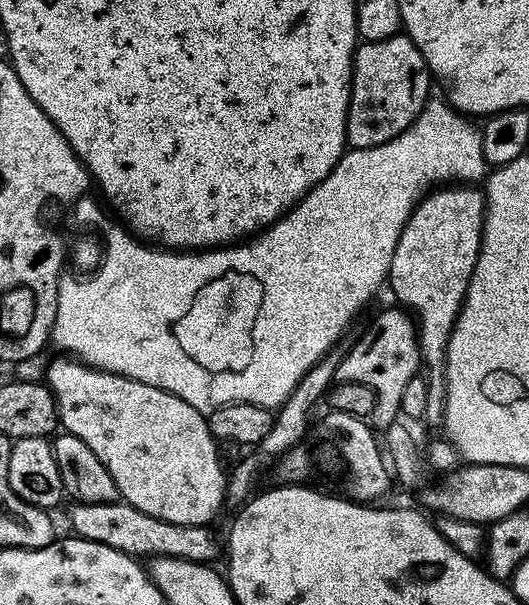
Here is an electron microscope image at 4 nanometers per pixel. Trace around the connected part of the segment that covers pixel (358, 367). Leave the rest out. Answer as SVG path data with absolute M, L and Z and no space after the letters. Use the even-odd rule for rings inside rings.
M383 309L376 314L374 323L359 336L358 343L345 351L337 377L343 382L363 382L374 390L378 403L368 421L375 431L384 432L399 421L404 388L408 388L408 380L419 377L423 360L415 319L405 309Z

